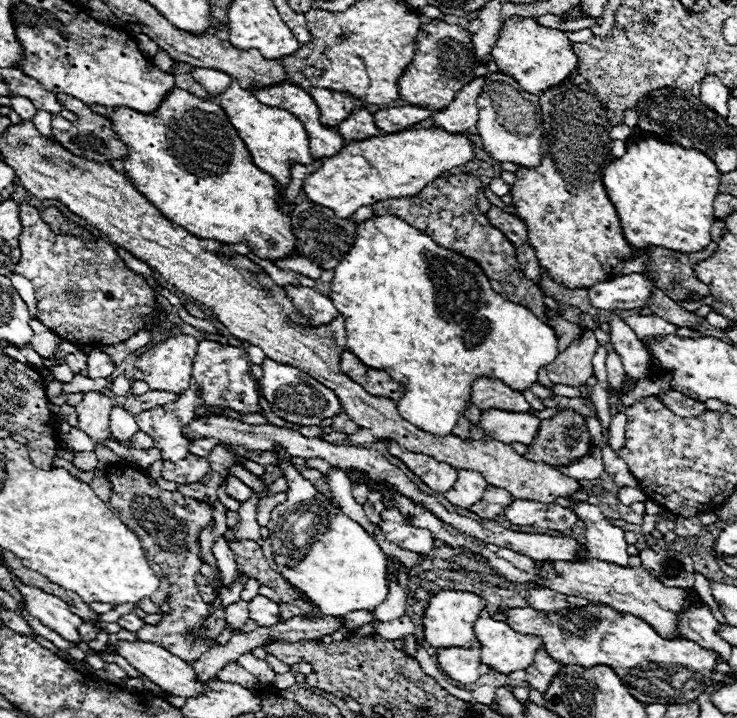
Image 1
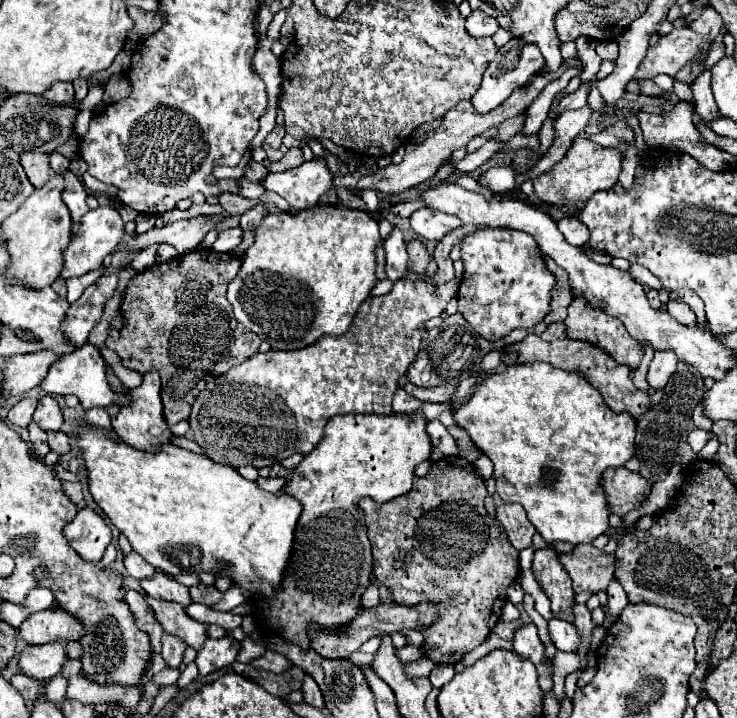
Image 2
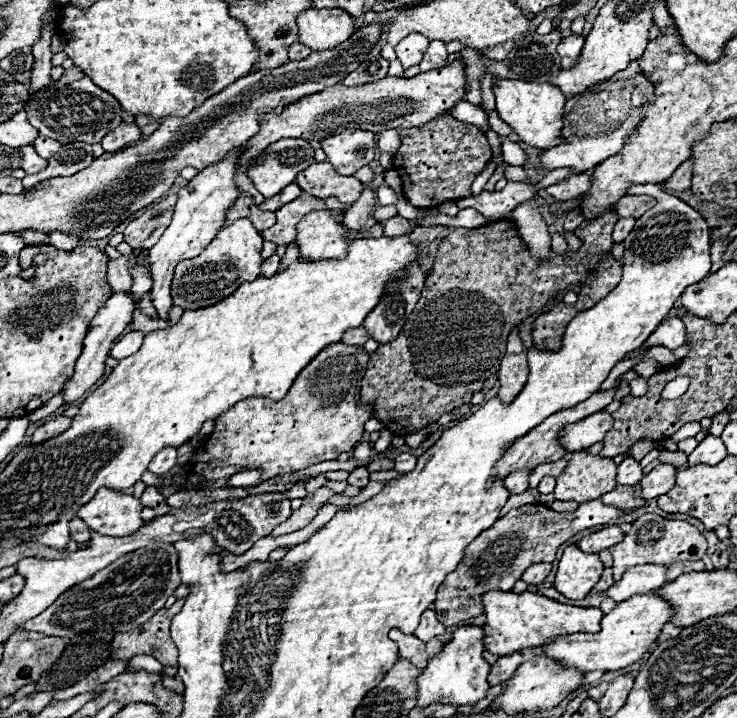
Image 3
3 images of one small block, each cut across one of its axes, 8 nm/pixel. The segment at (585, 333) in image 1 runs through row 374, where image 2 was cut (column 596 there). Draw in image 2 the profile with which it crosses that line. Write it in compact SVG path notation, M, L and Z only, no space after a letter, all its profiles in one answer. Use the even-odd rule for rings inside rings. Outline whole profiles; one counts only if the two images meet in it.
M590 544L574 546L572 552L560 554L560 564L572 578L574 592L590 592L606 590L610 580L614 578L614 556L598 550Z

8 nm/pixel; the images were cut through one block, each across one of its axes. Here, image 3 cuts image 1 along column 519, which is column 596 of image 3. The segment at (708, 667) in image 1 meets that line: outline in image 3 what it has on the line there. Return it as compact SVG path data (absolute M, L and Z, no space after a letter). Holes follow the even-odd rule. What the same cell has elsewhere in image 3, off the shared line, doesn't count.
M494 590L488 594L482 594L482 604L484 604L484 614L486 614L484 648L498 656L508 656L524 648L536 648L556 636L566 636L572 632L598 632L600 620L604 616L600 608L560 604L540 594L532 594L532 592L516 594L512 590L510 592Z

